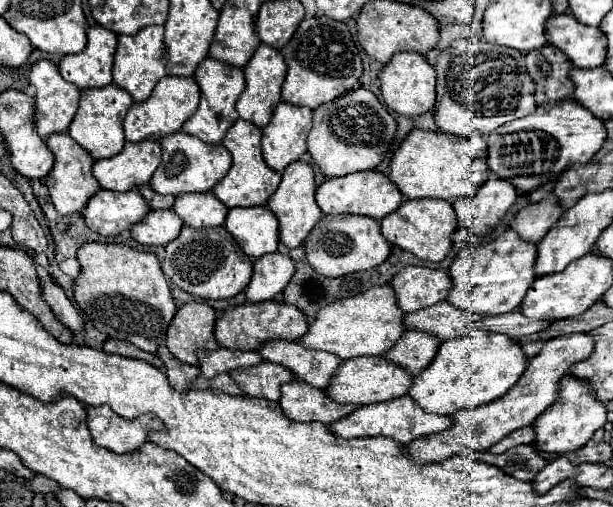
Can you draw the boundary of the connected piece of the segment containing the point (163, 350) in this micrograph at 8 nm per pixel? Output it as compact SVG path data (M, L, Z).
M160 346L156 356L164 362L164 374L168 376L168 382L174 390L190 390L190 382L198 376L198 368L178 362L166 346Z

